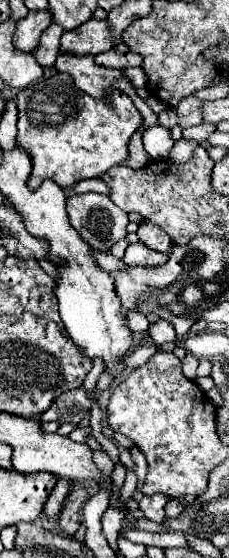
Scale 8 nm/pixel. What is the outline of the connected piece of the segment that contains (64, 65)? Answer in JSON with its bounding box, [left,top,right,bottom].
[55,53,125,99]

